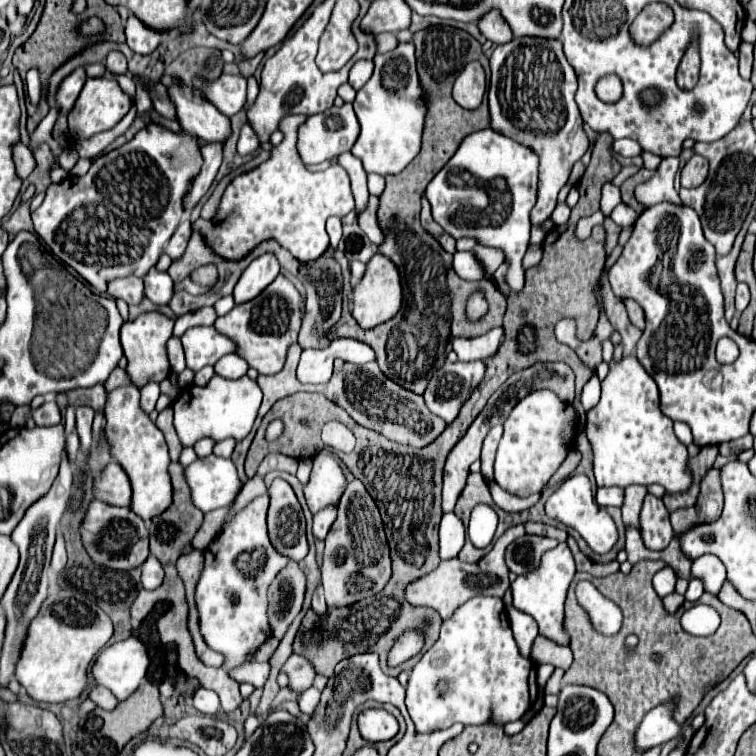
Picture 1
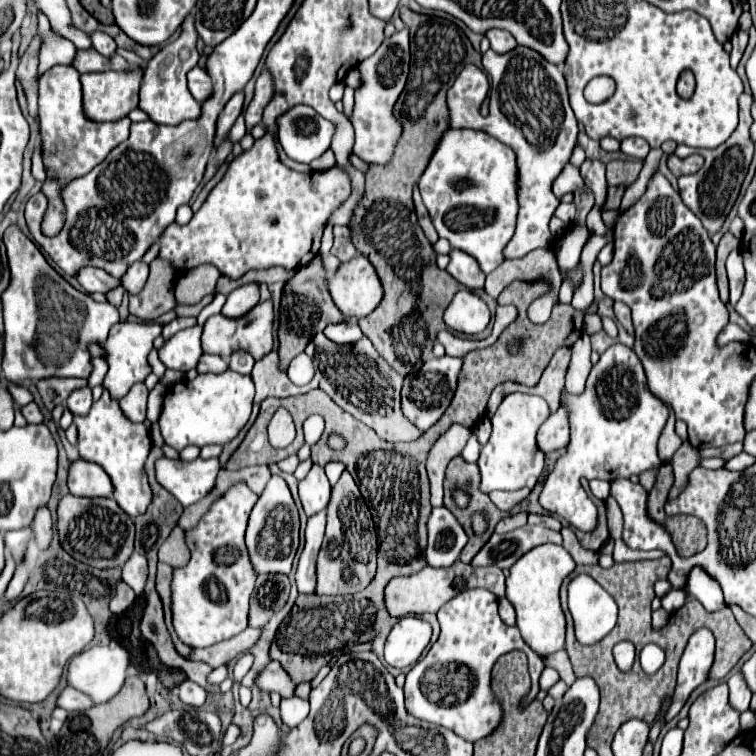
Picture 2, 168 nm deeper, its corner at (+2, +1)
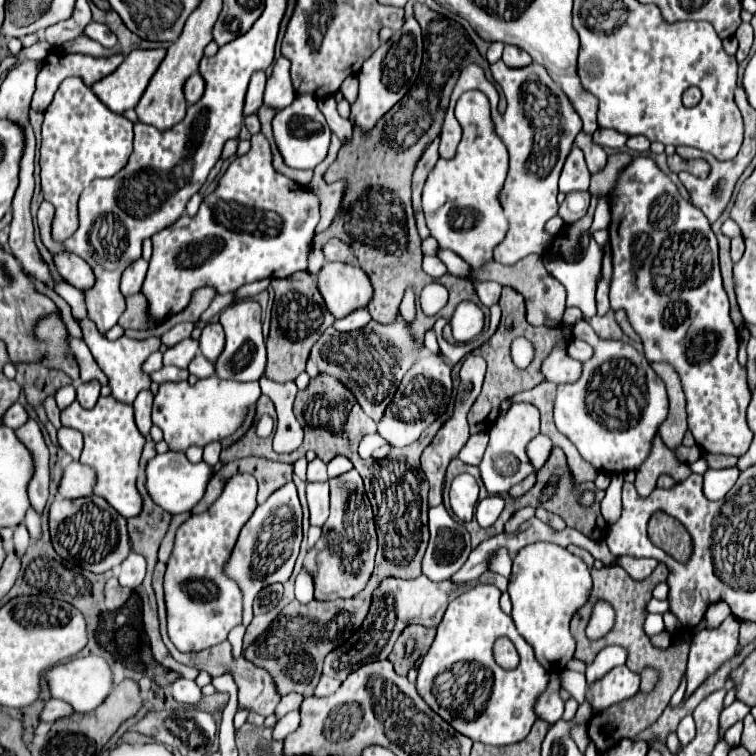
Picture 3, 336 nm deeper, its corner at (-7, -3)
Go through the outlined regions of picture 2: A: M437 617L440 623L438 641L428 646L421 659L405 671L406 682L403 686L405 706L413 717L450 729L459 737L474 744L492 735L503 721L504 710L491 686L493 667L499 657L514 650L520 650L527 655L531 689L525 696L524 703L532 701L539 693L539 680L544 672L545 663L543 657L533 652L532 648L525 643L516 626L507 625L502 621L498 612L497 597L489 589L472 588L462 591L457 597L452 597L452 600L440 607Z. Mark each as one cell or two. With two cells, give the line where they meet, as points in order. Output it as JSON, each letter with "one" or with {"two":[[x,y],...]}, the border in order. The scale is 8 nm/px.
{"A":"one"}

